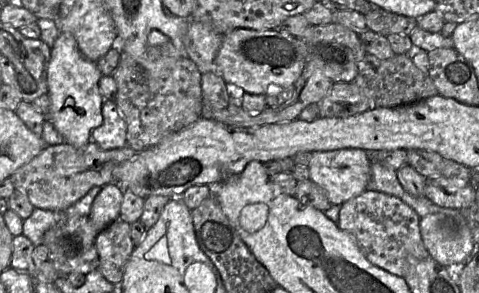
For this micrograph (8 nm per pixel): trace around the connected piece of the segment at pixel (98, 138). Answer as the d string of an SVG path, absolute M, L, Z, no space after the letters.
M115 101L103 102L102 116L103 122L92 131L91 141L103 150L125 147L127 127Z

